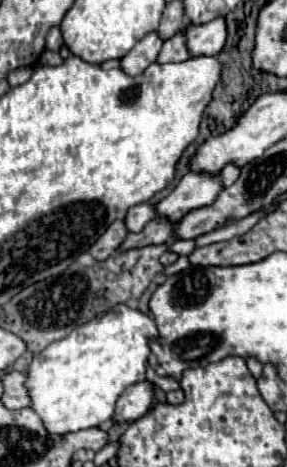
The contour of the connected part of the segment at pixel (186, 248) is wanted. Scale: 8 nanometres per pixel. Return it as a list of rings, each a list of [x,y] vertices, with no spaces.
[[[174,241],[168,249],[172,249],[172,251],[174,251],[174,253],[178,253],[178,255],[188,257],[188,255],[196,249],[196,243],[194,243],[194,241]]]

